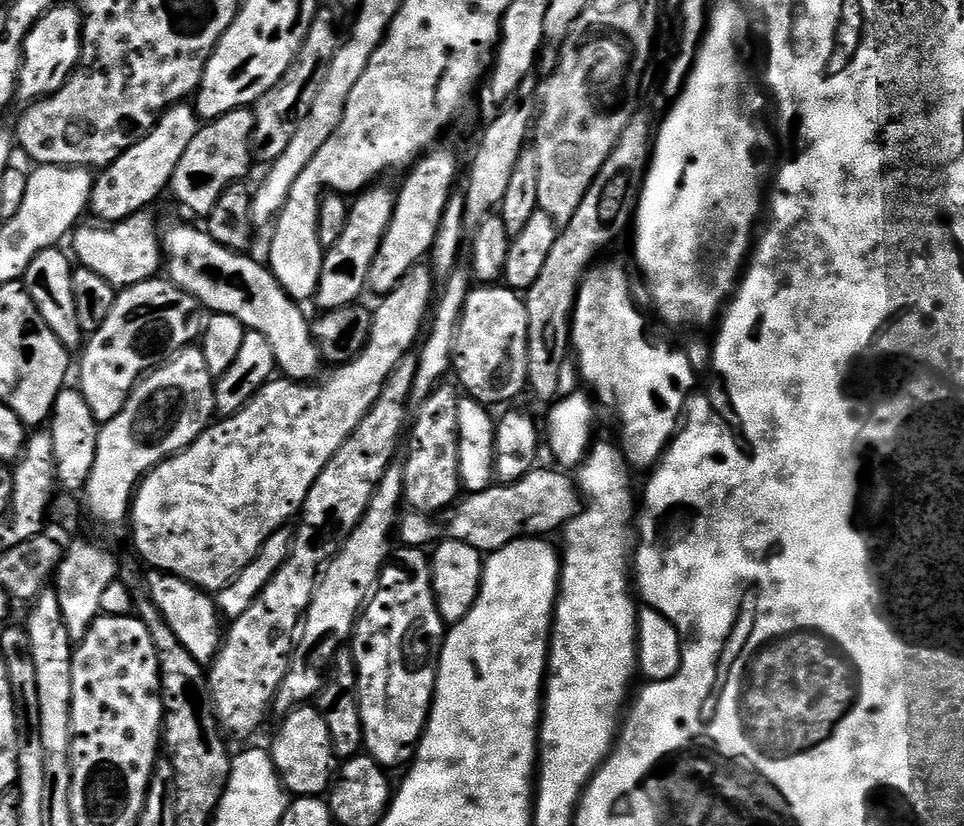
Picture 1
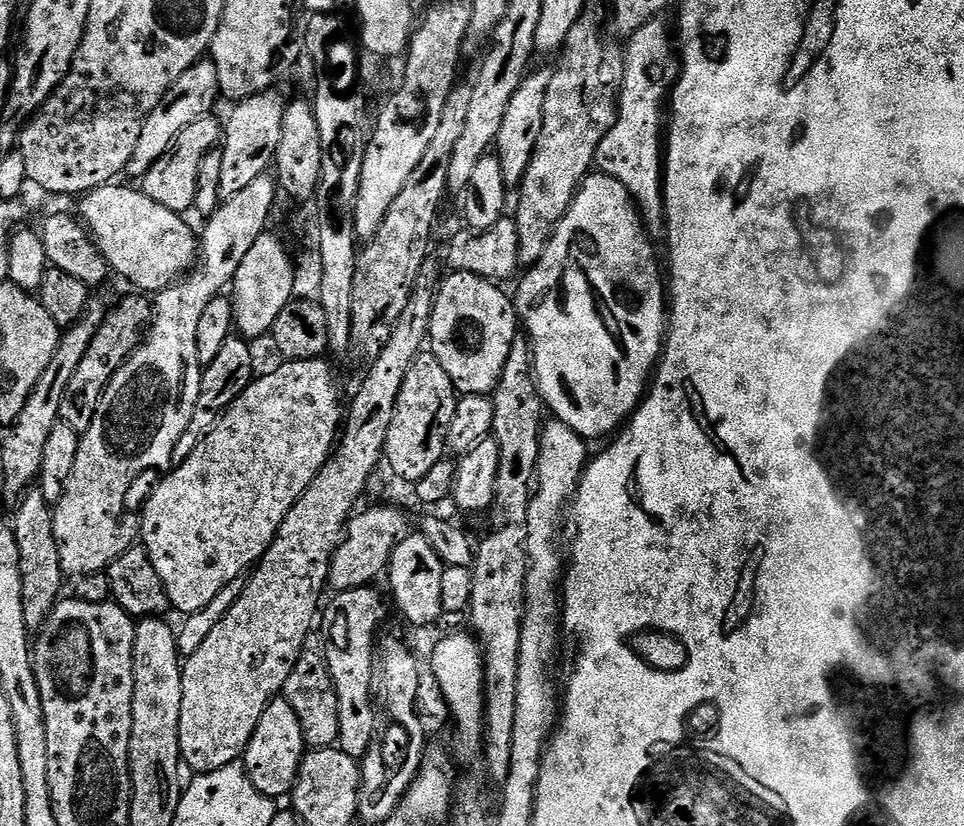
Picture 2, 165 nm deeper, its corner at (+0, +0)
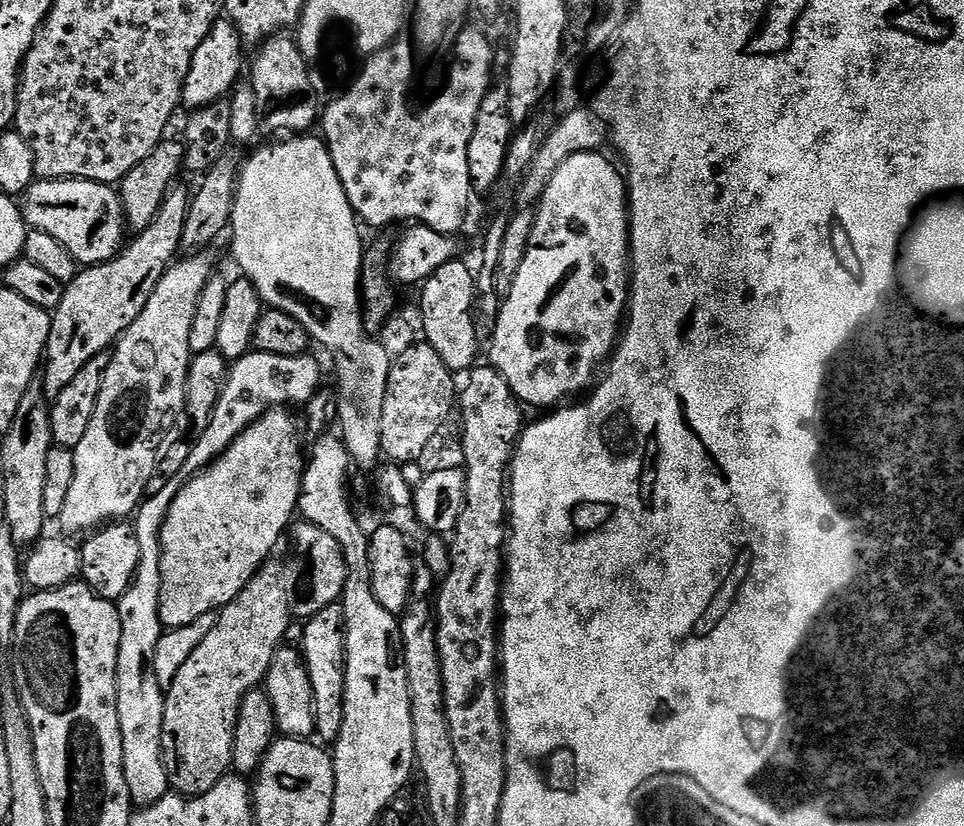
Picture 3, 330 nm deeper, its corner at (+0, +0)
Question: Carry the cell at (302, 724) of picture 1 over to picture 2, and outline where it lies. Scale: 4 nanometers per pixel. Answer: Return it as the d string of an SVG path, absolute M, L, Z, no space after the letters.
M282 698L272 700L266 710L262 710L262 718L258 718L258 726L254 726L254 734L242 757L244 769L254 790L274 801L279 801L280 796L291 797L292 787L296 784L305 755L304 735L294 708Z

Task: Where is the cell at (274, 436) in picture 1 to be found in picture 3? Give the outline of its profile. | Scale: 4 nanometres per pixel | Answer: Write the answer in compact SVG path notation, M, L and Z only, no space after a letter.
M273 410L260 416L251 424L236 443L228 447L227 452L223 452L217 460L212 461L203 472L199 473L188 485L177 491L175 498L172 499L172 505L166 518L164 519L164 529L160 532L160 621L163 622L165 629L171 630L181 628L182 626L190 626L190 622L194 622L194 618L202 618L202 614L210 614L211 612L219 613L221 608L238 598L238 594L250 581L253 576L265 567L268 555L276 548L276 543L280 540L280 535L289 531L290 525L298 512L300 502L300 483L305 472L306 452L300 449L301 441L298 439L298 420L291 416L288 410Z

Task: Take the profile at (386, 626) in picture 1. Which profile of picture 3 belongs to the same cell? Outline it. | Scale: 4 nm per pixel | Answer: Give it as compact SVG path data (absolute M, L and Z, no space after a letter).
M334 603L314 613L303 626L302 659L308 667L310 684L314 686L315 735L321 736L319 739L325 745L332 746L340 737L344 721L344 609L339 603Z

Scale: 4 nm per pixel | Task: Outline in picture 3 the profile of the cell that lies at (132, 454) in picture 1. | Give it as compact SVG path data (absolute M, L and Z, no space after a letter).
M188 254L183 258L164 269L164 277L158 282L158 286L154 286L150 302L146 302L142 314L138 314L136 321L124 331L111 353L112 361L104 371L94 418L86 430L86 438L82 438L82 442L78 442L72 452L74 486L70 486L66 506L62 506L62 514L58 518L58 524L65 528L65 533L88 534L109 522L131 517L139 509L149 491L148 483L156 472L156 451L159 450L164 435L175 426L180 412L182 416L185 411L188 368L194 355L190 350L190 326L194 326L198 298L202 298L202 290L214 275L214 269L208 254Z

